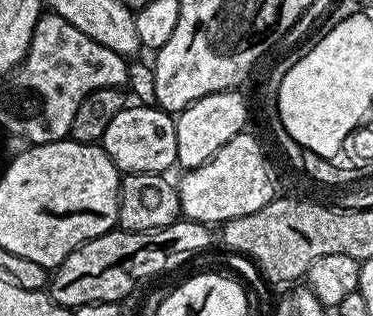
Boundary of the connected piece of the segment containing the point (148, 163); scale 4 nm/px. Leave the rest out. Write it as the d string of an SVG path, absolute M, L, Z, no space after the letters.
M131 104L103 132L100 145L104 146L107 156L117 165L117 169L125 174L165 174L177 166L175 152L174 115L170 111L154 106Z

